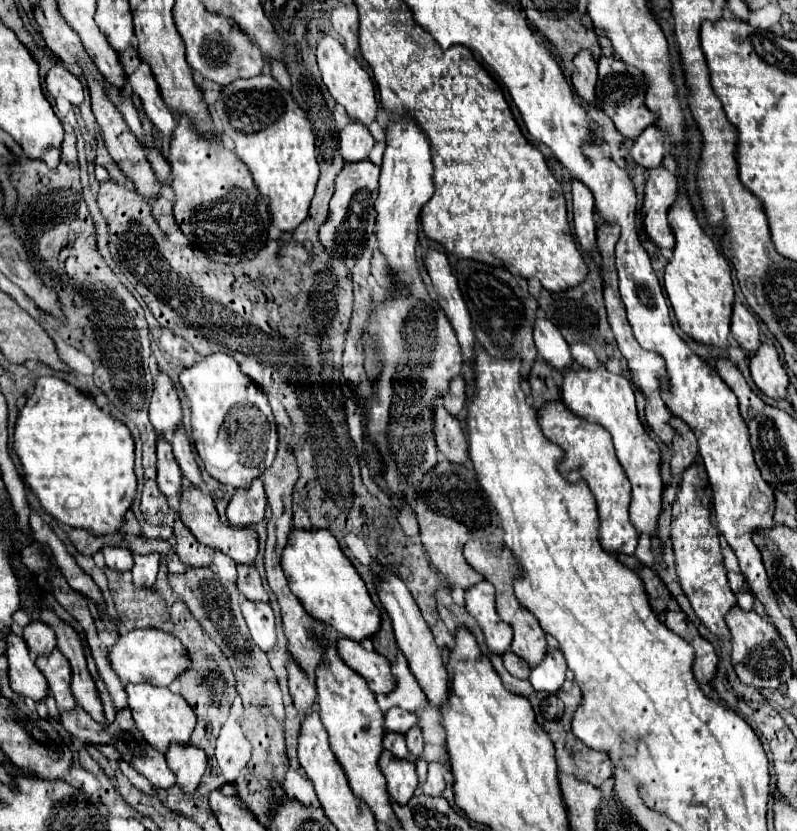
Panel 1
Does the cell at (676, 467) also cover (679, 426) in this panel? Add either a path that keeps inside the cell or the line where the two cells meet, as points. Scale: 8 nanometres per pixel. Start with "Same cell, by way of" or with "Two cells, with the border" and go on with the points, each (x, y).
Same cell, by way of (678, 458), (686, 440)

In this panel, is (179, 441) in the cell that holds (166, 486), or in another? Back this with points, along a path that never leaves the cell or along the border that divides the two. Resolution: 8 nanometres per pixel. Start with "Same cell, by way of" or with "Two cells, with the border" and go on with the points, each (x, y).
Two cells, with the border (167, 435), (167, 439), (172, 446), (173, 454), (175, 455), (176, 461), (179, 463), (179, 468), (181, 469), (182, 475), (184, 476), (185, 484)

